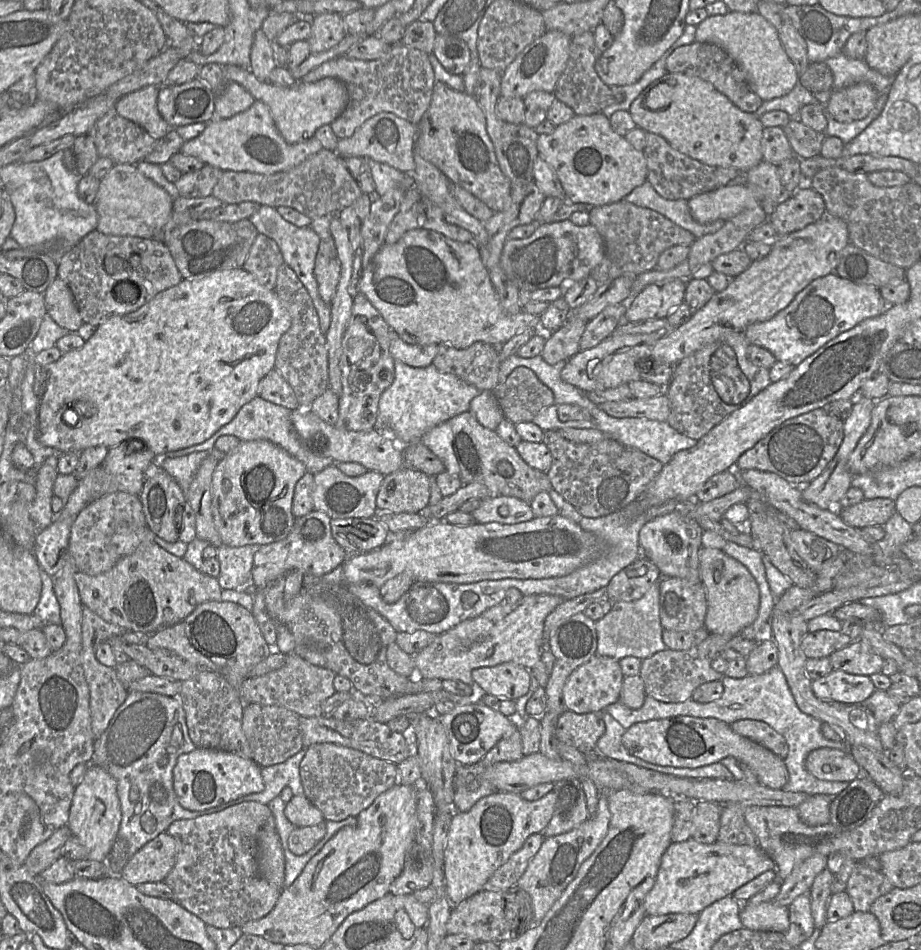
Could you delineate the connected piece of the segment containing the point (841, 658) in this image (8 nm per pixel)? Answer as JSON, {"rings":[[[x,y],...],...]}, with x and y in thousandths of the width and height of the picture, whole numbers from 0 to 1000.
{"rings":[[[927,673],[922,679],[899,692],[904,705],[914,705],[929,711],[945,712],[955,708],[960,699],[960,693],[934,673]]]}

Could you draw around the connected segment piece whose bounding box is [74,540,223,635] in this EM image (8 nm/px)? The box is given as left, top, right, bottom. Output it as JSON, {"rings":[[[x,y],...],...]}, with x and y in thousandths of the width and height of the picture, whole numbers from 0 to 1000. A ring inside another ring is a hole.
{"rings":[[[167,568],[153,571],[145,580],[110,604],[84,602],[80,609],[90,639],[118,656],[162,668],[197,655],[220,635],[241,633],[242,620],[236,608],[179,580]]]}

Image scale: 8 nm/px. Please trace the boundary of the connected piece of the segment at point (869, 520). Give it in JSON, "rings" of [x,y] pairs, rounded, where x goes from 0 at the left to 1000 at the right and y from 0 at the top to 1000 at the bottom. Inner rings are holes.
{"rings":[[[965,524],[938,525],[910,537],[914,547],[929,556],[959,554],[973,539],[972,527]]]}

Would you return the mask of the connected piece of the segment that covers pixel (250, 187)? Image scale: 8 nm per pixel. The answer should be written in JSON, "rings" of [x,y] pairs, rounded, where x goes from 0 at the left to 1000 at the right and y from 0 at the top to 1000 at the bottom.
{"rings":[[[351,156],[328,172],[295,183],[242,180],[231,198],[230,206],[242,214],[275,212],[299,219],[313,217],[341,231],[353,226],[366,226],[369,221],[383,215],[393,203],[374,166],[365,159]]]}

